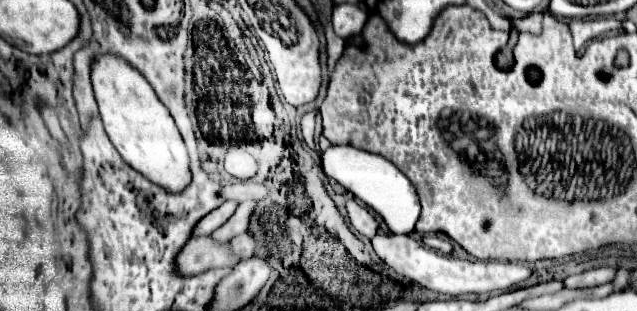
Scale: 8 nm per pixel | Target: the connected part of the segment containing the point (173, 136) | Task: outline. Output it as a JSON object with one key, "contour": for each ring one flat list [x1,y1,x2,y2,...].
{"contour":[[115,54,99,56,99,60,93,62,91,80,93,80,93,90,95,90,95,98,99,104,99,114,101,114,105,132,107,132,109,140,113,142,113,146,117,148,117,152,121,154,121,158,133,170,143,174,147,180,151,180,155,186,163,188,169,194,181,194,187,188,187,184,191,184,191,168,189,168,187,148,183,144,183,138,181,138,169,110,155,96,149,82,131,64,127,64,123,58,115,56]]}

